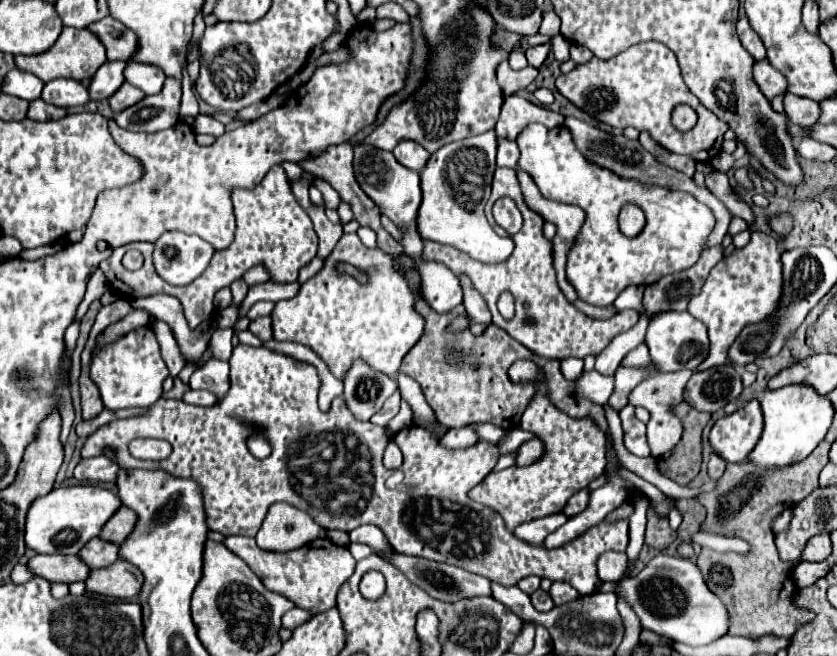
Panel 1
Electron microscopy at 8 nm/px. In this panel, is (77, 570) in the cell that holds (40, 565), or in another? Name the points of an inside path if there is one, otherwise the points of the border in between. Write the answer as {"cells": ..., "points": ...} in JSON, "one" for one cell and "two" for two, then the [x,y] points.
{"cells":"one","points":[[58,570]]}

